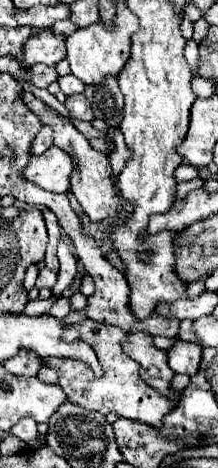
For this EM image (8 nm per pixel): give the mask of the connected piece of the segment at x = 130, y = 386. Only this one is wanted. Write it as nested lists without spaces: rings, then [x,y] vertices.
[[[83,319],[81,323],[67,325],[67,329],[63,329],[63,341],[77,341],[77,339],[91,345],[91,349],[97,353],[97,359],[103,369],[101,379],[97,379],[91,373],[91,369],[87,369],[87,365],[83,365],[83,361],[51,359],[51,357],[47,357],[47,361],[41,359],[41,363],[49,365],[51,369],[57,371],[59,387],[67,395],[67,401],[81,405],[85,409],[91,409],[91,411],[99,411],[103,415],[117,413],[119,417],[141,421],[141,423],[147,423],[147,425],[153,425],[159,429],[163,425],[163,417],[177,405],[179,393],[175,393],[171,389],[171,397],[163,397],[159,391],[149,387],[139,377],[139,363],[133,361],[129,355],[125,355],[125,351],[121,349],[123,329],[99,323],[99,321],[91,321],[91,319]]]

